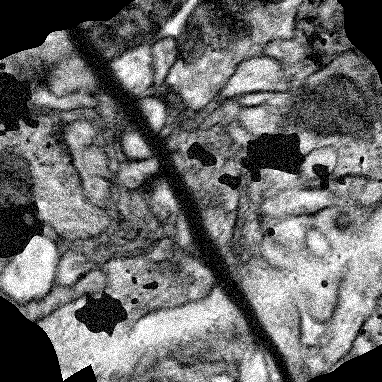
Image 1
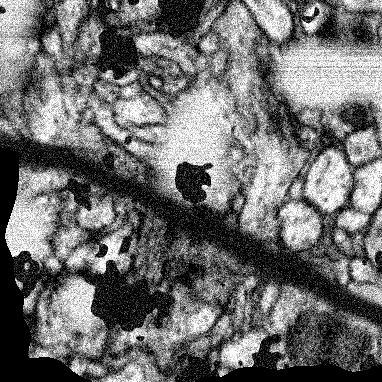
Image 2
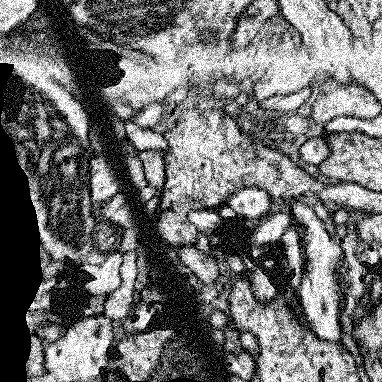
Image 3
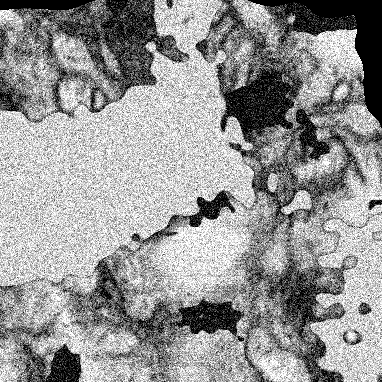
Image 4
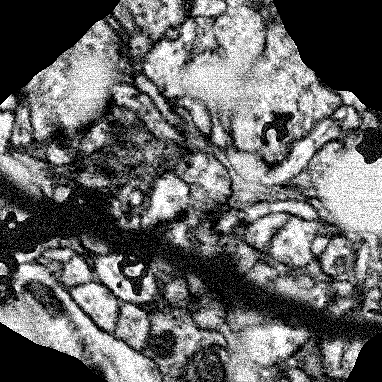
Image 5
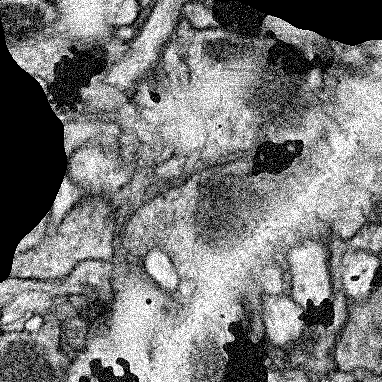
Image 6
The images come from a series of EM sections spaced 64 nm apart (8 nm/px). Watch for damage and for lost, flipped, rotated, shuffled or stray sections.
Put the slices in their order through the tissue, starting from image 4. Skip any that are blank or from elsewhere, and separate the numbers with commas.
4, 6, 1, 3, 5, 2

